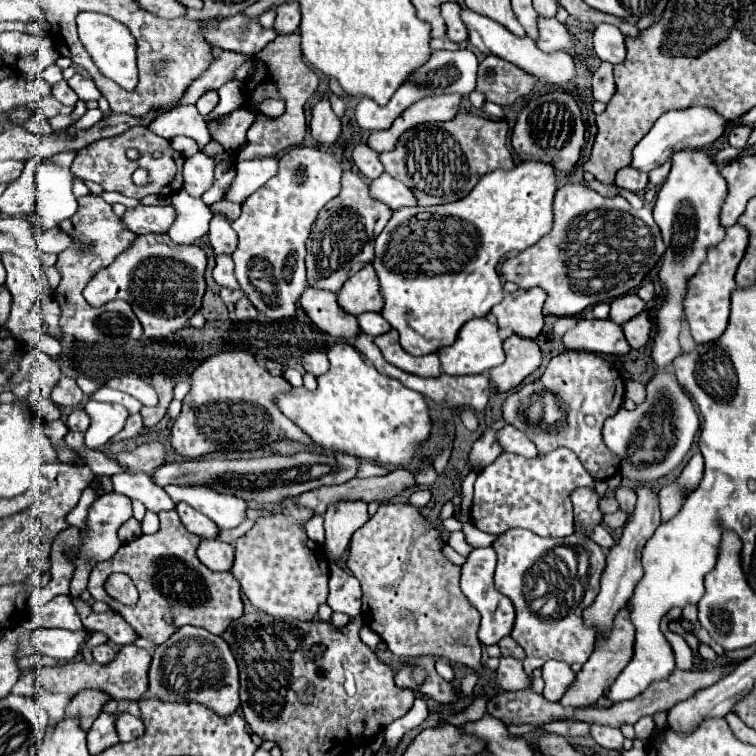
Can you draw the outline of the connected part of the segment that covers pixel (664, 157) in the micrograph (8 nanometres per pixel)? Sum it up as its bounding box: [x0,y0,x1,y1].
[631,108,727,172]

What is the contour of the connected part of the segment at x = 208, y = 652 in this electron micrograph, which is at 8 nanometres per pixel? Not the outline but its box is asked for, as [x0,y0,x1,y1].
[147,626,239,716]

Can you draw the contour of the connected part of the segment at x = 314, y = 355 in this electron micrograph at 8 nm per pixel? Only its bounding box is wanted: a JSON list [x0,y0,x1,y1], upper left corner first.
[303,352,329,378]

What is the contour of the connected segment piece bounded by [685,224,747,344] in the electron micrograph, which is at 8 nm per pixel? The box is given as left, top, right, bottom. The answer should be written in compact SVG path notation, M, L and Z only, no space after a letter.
M739 224L727 228L725 240L707 250L707 258L699 266L697 274L689 280L689 292L685 296L685 320L697 344L715 342L727 330L731 312L731 292L737 288L733 276L739 266L739 260L745 254L745 248L747 248L747 230Z

